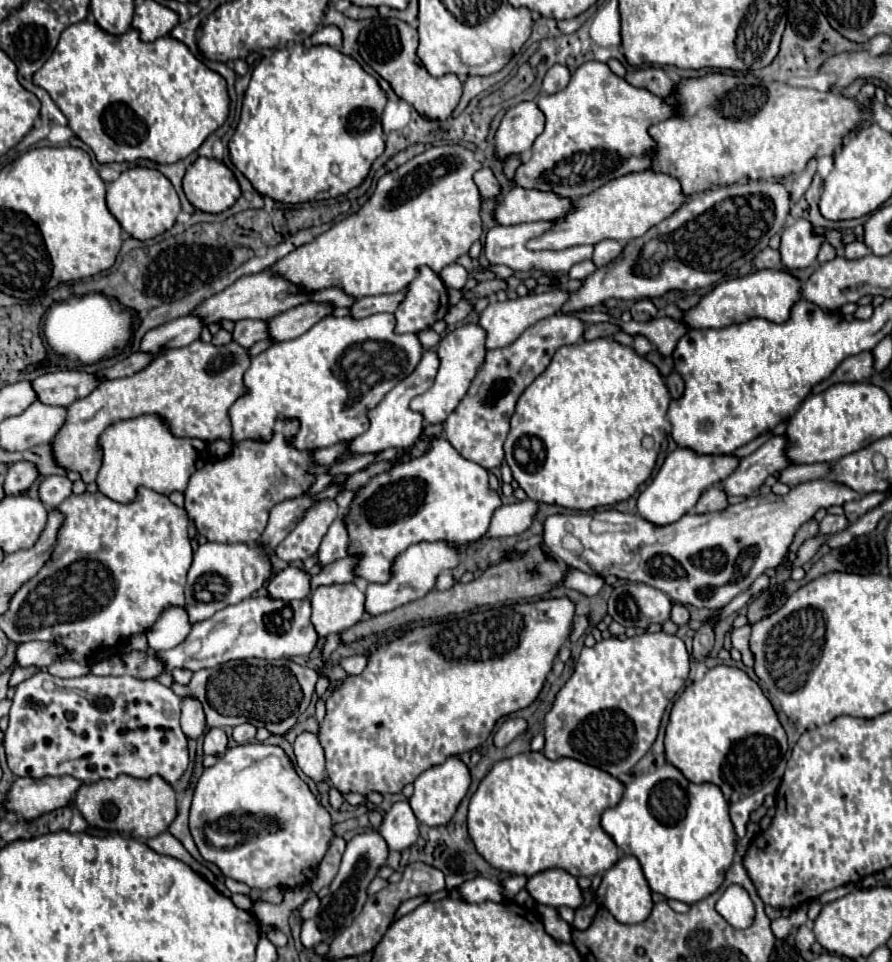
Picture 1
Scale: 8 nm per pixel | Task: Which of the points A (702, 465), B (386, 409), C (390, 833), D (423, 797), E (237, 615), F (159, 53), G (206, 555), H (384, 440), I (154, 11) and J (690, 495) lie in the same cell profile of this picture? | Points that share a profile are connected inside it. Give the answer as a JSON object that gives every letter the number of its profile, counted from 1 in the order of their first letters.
{"A":1,"B":2,"C":3,"D":4,"E":5,"F":6,"G":7,"H":2,"I":8,"J":1}

